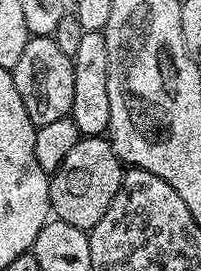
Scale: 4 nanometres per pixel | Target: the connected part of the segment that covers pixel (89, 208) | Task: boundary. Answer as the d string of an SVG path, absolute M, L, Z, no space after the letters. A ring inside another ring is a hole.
M104 136L81 137L71 147L67 159L52 174L49 183L49 207L52 216L63 223L71 223L71 227L79 227L86 231L95 227L99 219L103 219L103 211L111 207L111 199L121 186L125 177L123 163L118 159L113 145Z

